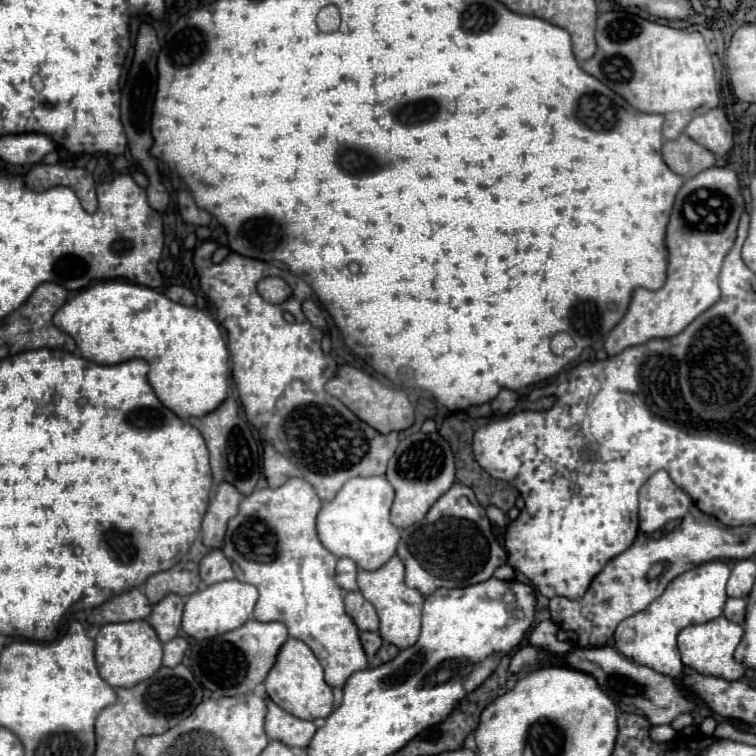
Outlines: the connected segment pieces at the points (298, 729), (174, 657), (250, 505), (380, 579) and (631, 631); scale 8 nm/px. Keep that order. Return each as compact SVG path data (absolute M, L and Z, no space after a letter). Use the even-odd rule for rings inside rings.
M266 697L266 705L268 705L268 713L264 719L264 731L268 739L278 739L288 747L302 747L302 749L308 747L312 735L318 729L316 723L286 713L278 705L274 705L268 697Z
M176 637L176 639L168 641L168 643L164 643L164 661L162 661L162 665L166 665L166 667L178 665L182 661L182 657L184 657L186 647L188 647L188 643L186 643L184 637Z
M292 477L276 489L266 487L252 491L250 495L242 497L238 515L228 521L222 553L232 563L238 581L246 581L258 589L260 597L254 607L254 617L258 621L284 623L290 637L302 639L306 645L310 645L310 649L324 667L326 683L330 687L342 687L352 673L366 669L368 663L366 653L360 645L358 627L344 611L344 593L334 581L334 569L338 559L318 541L316 535L316 515L320 507L320 497L314 493L312 485L300 477Z
M394 555L388 563L384 563L376 571L360 571L358 573L358 587L360 593L376 607L376 613L380 617L380 637L400 649L412 647L420 635L420 615L422 615L422 603L424 597L420 591L406 587L404 583L404 563L398 555Z
M708 561L678 575L674 581L670 581L666 591L656 601L652 601L644 611L624 619L616 627L616 633L614 633L616 649L624 657L640 665L646 665L662 675L680 679L684 673L684 663L680 659L676 635L680 629L688 625L706 623L722 615L722 605L728 599L724 591L728 577L730 577L730 569L722 561Z

